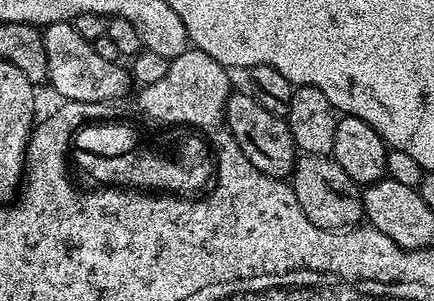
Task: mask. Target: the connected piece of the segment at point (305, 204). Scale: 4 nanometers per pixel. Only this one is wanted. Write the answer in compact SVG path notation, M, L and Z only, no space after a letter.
M304 154L297 157L296 166L290 175L290 185L302 212L318 228L343 230L351 228L364 218L364 196L361 187L337 164L331 156Z

